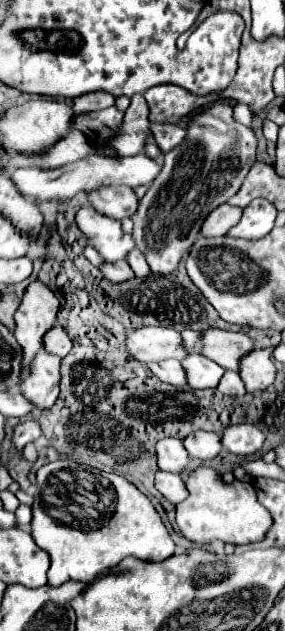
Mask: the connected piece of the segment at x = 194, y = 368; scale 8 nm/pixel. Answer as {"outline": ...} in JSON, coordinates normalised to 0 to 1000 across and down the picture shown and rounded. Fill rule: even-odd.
{"outline":[[[674,561],[639,571],[639,583],[653,590],[653,602],[667,615],[758,615],[786,583],[716,567],[709,561]]]}

